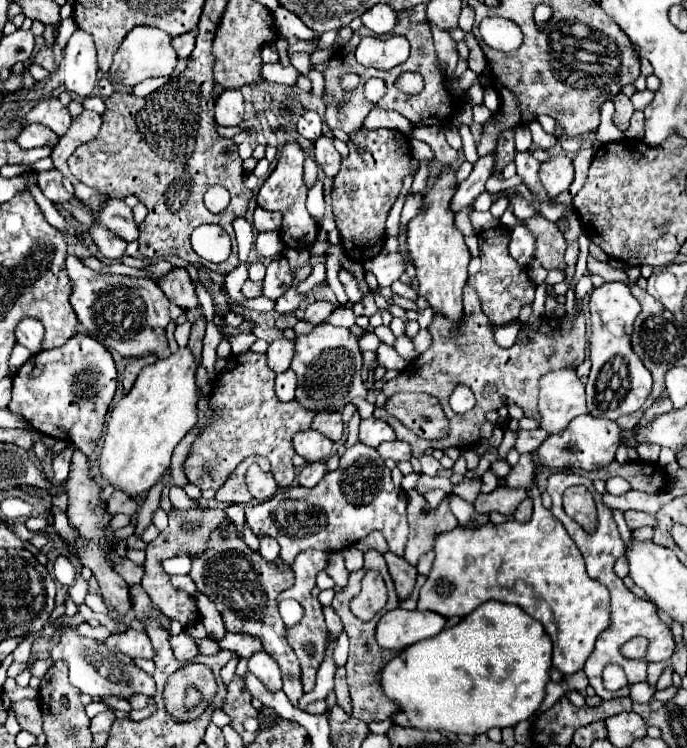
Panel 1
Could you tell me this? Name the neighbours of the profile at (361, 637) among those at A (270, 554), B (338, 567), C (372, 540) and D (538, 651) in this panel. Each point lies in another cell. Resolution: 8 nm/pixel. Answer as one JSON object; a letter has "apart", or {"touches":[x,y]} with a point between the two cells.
{"A":"apart","B":{"touches":[347,581]},"C":{"touches":[375,550]},"D":{"touches":[389,661]}}

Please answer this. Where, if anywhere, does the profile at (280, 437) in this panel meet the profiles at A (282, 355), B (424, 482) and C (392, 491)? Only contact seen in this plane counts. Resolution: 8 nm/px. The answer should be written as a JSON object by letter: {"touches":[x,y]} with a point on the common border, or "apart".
{"A":{"touches":[268,364]},"B":"apart","C":{"touches":[287,487]}}

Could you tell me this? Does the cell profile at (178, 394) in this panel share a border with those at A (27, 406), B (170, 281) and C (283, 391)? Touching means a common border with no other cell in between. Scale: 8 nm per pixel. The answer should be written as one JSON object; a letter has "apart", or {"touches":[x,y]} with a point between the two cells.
{"A":{"touches":[104,427]},"B":"apart","C":"apart"}

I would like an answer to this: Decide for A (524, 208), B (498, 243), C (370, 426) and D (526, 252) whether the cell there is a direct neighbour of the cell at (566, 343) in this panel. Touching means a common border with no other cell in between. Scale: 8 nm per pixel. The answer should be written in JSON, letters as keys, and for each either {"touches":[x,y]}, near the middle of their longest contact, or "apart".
{"A":"apart","B":{"touches":[481,305]},"C":{"touches":[387,423]},"D":"apart"}

